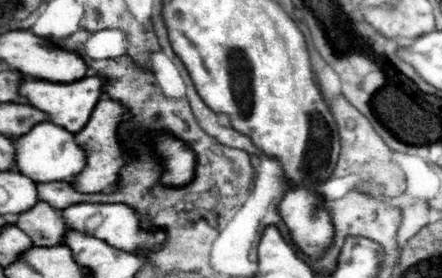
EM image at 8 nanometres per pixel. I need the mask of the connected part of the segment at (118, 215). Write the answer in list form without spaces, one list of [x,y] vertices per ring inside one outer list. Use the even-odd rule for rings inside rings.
[[[80,203],[80,205],[70,205],[68,209],[62,209],[60,213],[64,213],[64,221],[68,221],[68,229],[80,231],[80,233],[92,233],[92,237],[100,237],[102,241],[108,241],[108,245],[112,245],[114,249],[120,251],[138,251],[138,249],[158,249],[164,239],[166,233],[162,229],[156,229],[152,233],[140,229],[140,219],[138,213],[134,209],[130,209],[128,205],[104,205],[104,203]]]

